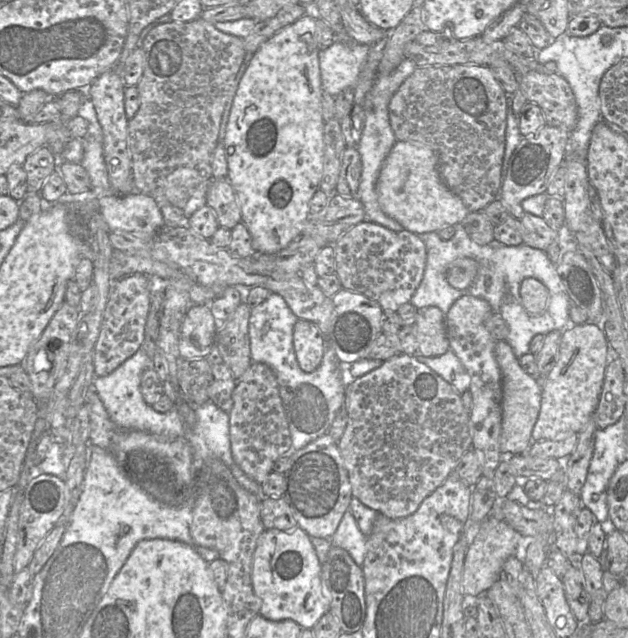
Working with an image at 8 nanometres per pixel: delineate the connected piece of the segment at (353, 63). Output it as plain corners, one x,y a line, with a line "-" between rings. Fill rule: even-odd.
335,39
331,46
319,50
322,89
334,97
347,88
355,89
370,47

